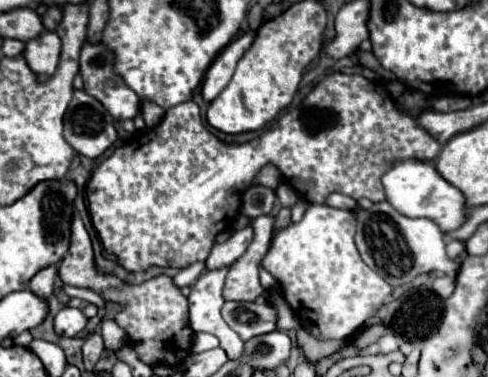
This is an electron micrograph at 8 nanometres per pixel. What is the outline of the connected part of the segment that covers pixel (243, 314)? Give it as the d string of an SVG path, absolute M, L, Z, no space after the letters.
M227 301L223 305L223 319L243 341L263 333L277 331L277 311L267 301L265 303Z

